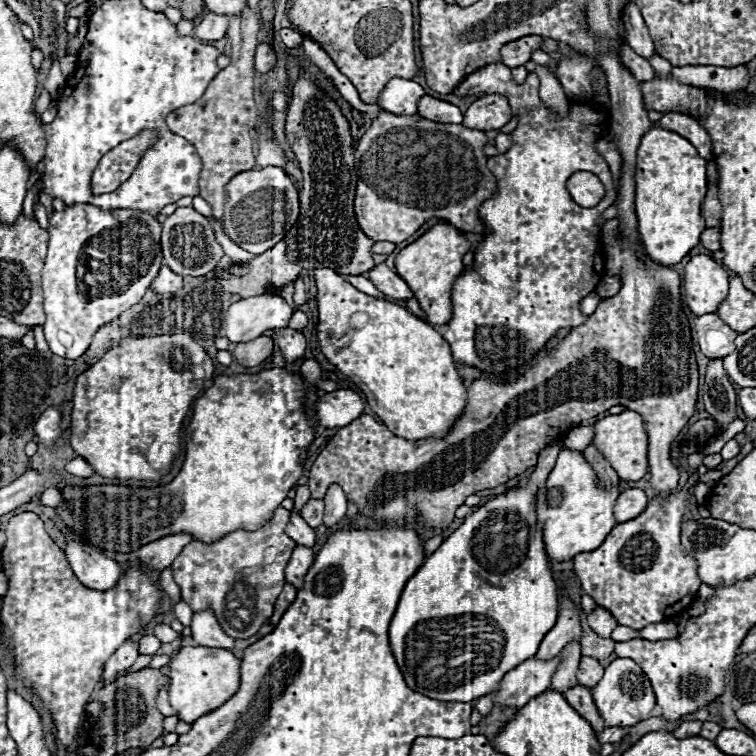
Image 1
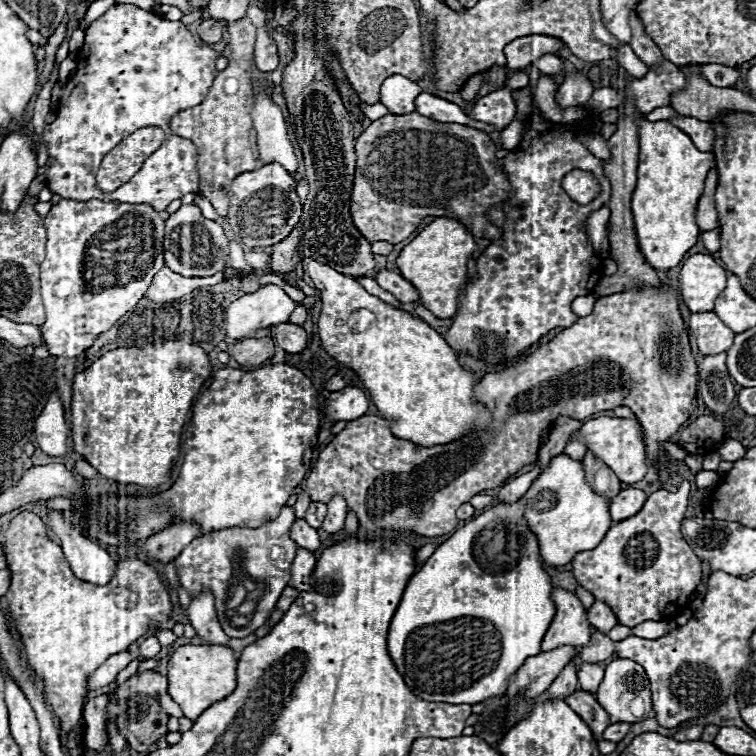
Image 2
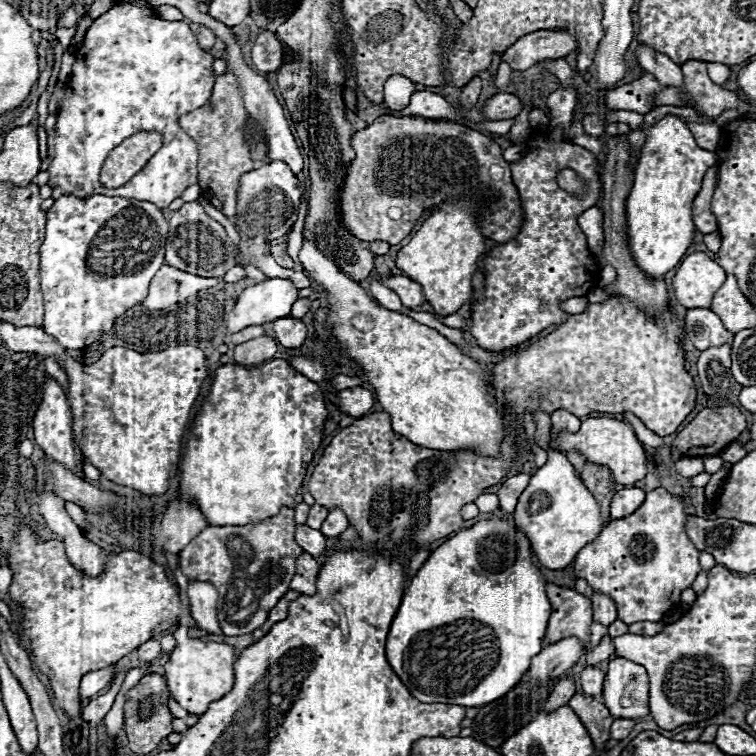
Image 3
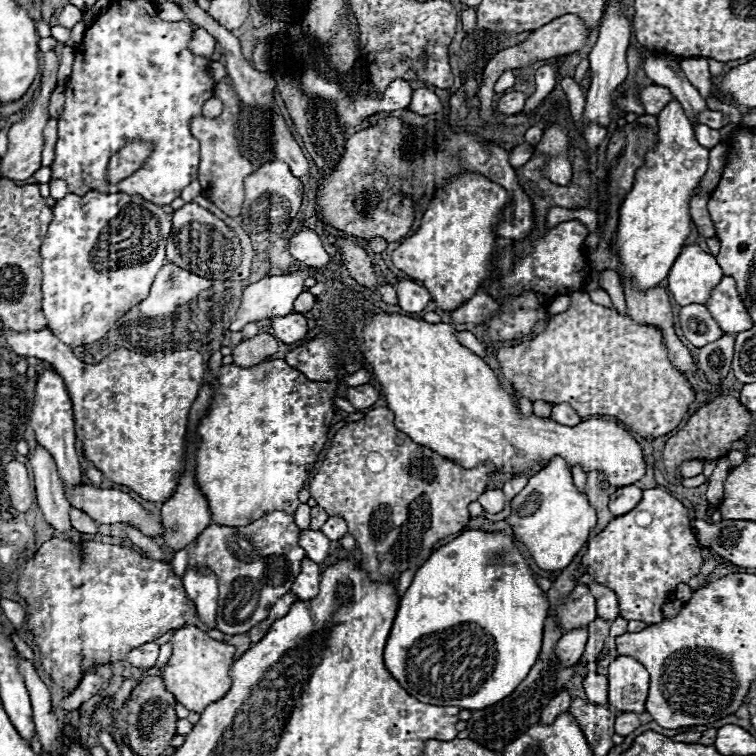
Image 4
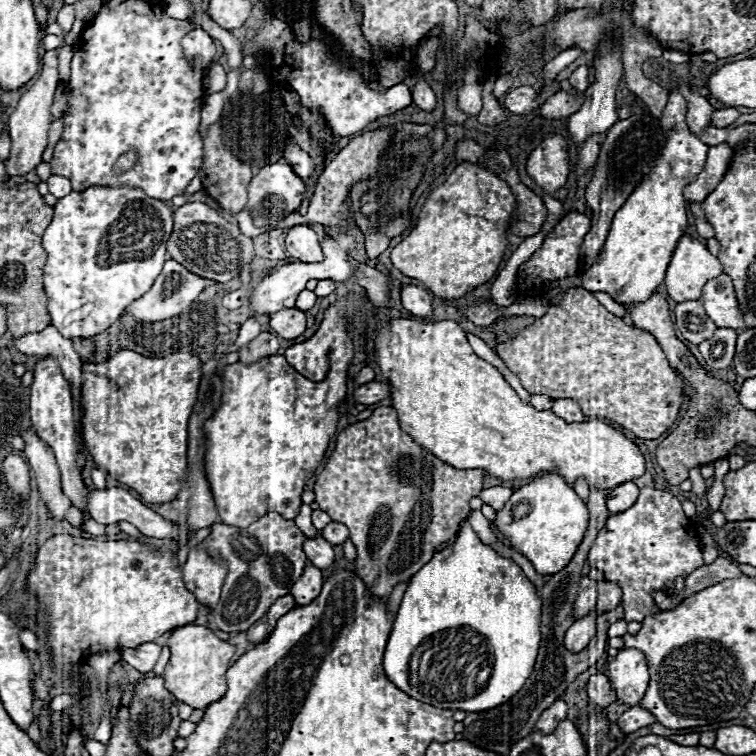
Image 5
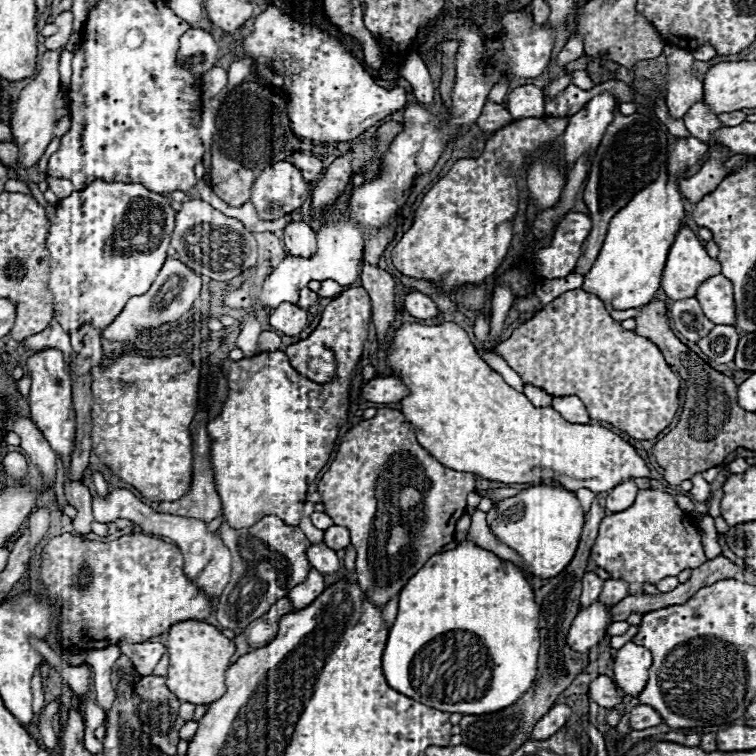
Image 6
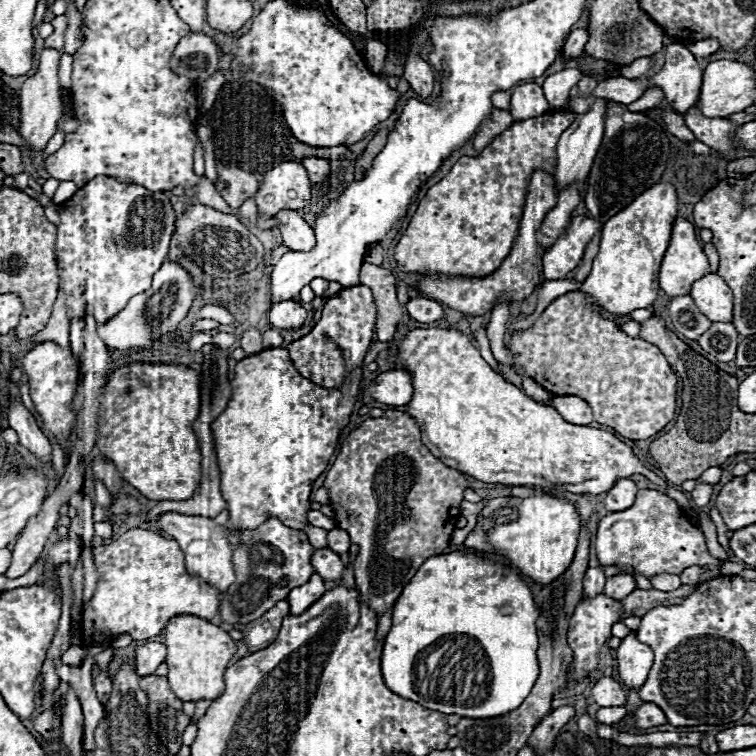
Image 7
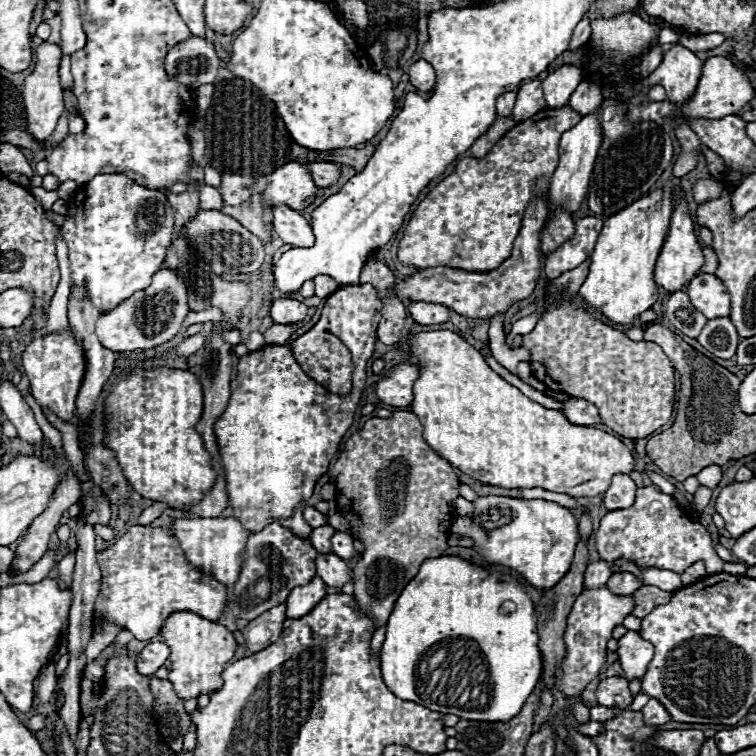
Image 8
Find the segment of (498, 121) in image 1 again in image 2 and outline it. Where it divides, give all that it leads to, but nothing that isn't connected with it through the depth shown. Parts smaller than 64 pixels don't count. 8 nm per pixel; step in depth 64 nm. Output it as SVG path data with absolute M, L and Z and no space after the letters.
M502 88L502 90L490 92L488 96L480 98L472 106L472 112L468 116L476 122L484 122L498 130L504 130L512 122L514 114L516 114L516 104L510 96L510 90Z

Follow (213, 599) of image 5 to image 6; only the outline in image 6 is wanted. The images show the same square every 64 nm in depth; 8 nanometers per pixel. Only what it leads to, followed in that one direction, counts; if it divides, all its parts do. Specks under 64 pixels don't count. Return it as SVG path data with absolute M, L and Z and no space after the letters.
M112 488L106 496L94 496L92 498L92 512L96 522L116 522L118 518L132 520L144 534L160 536L160 538L170 538L172 542L178 544L178 548L184 554L184 574L190 582L194 582L202 594L208 598L218 598L224 590L224 586L230 580L230 564L232 556L228 548L220 542L220 538L214 532L206 532L206 524L200 520L192 518L182 518L182 516L170 516L170 514L158 514L144 502L140 502L130 490L124 488Z

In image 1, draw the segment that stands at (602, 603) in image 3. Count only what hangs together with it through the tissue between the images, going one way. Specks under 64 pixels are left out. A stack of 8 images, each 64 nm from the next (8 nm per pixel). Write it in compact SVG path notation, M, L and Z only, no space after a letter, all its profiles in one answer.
M600 606L592 614L588 614L588 624L600 638L610 638L612 630L618 626L616 618L608 610L604 610Z

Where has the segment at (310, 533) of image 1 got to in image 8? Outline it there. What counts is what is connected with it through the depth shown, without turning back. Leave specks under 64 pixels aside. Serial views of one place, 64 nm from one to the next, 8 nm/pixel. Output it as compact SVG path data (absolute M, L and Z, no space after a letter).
M318 554L316 570L318 576L334 588L342 588L348 580L352 580L352 570L342 558L336 558L336 554Z

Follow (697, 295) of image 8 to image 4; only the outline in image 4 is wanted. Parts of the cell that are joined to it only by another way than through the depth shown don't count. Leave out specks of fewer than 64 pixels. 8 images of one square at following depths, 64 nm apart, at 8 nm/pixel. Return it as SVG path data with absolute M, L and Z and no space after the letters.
M724 276L722 282L712 290L706 308L728 334L750 330L754 326L740 294L736 292L736 282L732 276Z

